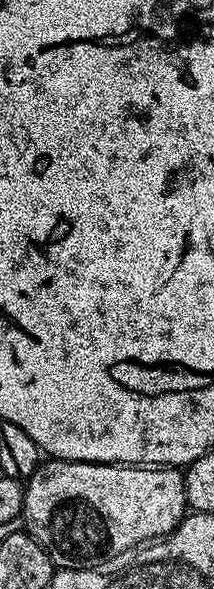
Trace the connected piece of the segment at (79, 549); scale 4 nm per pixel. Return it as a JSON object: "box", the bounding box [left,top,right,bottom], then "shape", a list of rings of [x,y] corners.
{"box":[22,459,189,571],"shape":[[[53,459],[41,462],[34,474],[26,480],[24,488],[24,510],[22,512],[22,523],[29,535],[37,539],[42,549],[52,559],[57,568],[65,571],[86,571],[99,568],[107,559],[120,555],[123,551],[131,552],[141,545],[147,545],[157,539],[163,539],[179,525],[186,512],[189,510],[184,488],[184,475],[174,467],[150,467],[147,465],[113,465],[110,463],[75,463],[69,459]]]}

